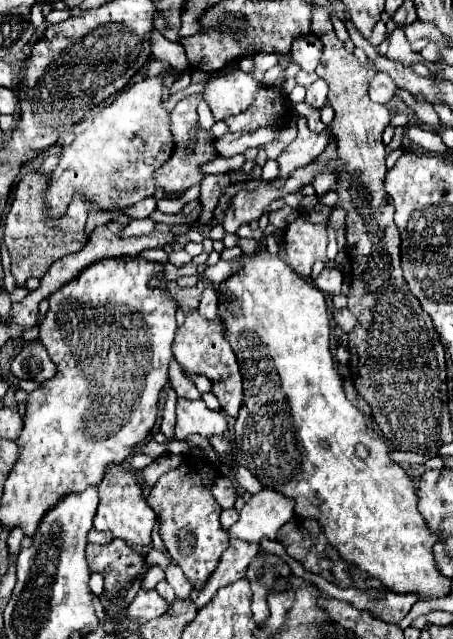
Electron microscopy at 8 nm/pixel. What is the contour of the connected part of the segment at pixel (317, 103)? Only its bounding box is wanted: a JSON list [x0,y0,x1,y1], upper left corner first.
[305,78,327,108]

